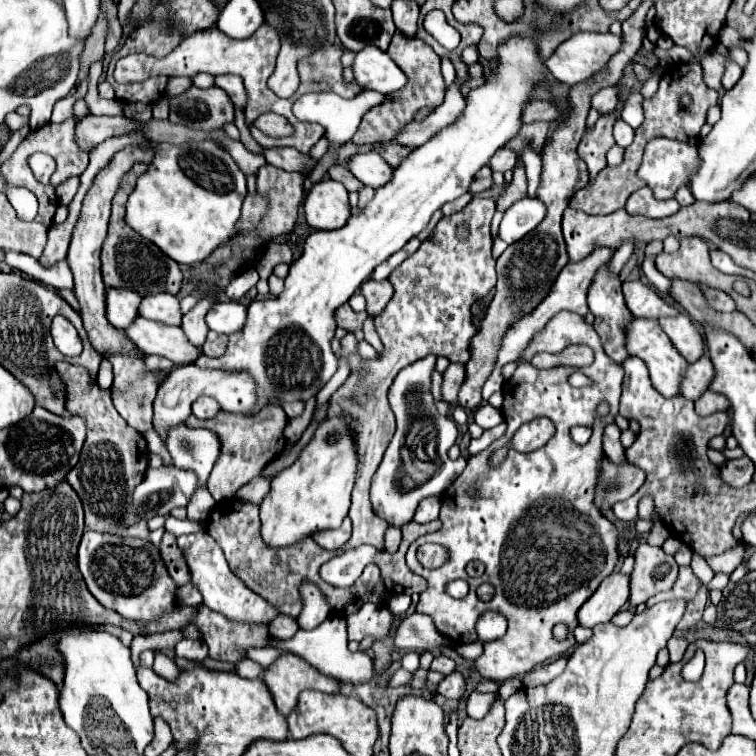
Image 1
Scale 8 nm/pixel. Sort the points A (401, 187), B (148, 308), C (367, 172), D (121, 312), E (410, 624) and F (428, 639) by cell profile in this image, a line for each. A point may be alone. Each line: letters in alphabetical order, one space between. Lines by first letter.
A
B
C
D
E F

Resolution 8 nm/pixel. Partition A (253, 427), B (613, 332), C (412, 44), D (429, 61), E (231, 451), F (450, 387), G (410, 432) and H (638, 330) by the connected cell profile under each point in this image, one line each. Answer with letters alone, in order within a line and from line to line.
A E
B
C D
F
G
H

